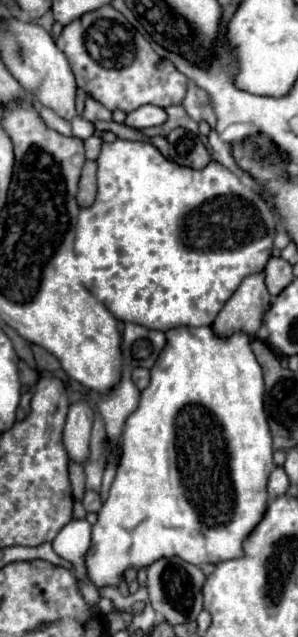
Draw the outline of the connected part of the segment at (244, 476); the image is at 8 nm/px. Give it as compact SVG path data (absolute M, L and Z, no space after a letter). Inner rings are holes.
M178 326L178 328L172 328L166 332L168 334L168 346L164 348L164 354L160 354L160 362L156 362L156 366L152 368L152 380L150 380L150 386L142 392L140 396L140 406L134 414L128 416L126 420L126 426L124 426L124 440L122 440L122 460L120 460L120 466L116 470L116 478L112 482L112 488L110 488L110 494L108 494L108 500L104 502L104 506L100 508L98 512L98 522L92 526L92 546L86 554L86 566L88 566L88 576L90 580L96 584L96 586L116 586L120 576L124 574L124 570L128 566L136 566L136 568L142 568L142 566L150 566L152 562L156 562L156 558L164 558L164 556L180 556L184 558L186 562L192 562L194 566L200 566L200 564L218 564L218 562L224 562L224 560L232 560L232 558L240 558L244 556L244 540L252 534L252 530L258 526L258 522L264 518L264 512L266 512L266 506L268 506L268 492L266 492L266 484L268 484L268 476L270 472L274 470L274 462L272 462L272 454L274 454L274 448L272 448L272 436L270 436L270 428L268 428L268 419L264 410L264 396L265 386L264 380L262 380L262 368L250 348L250 336L244 334L244 332L236 332L232 334L230 338L216 338L212 328L210 326L202 326L202 328L190 328L190 326Z

